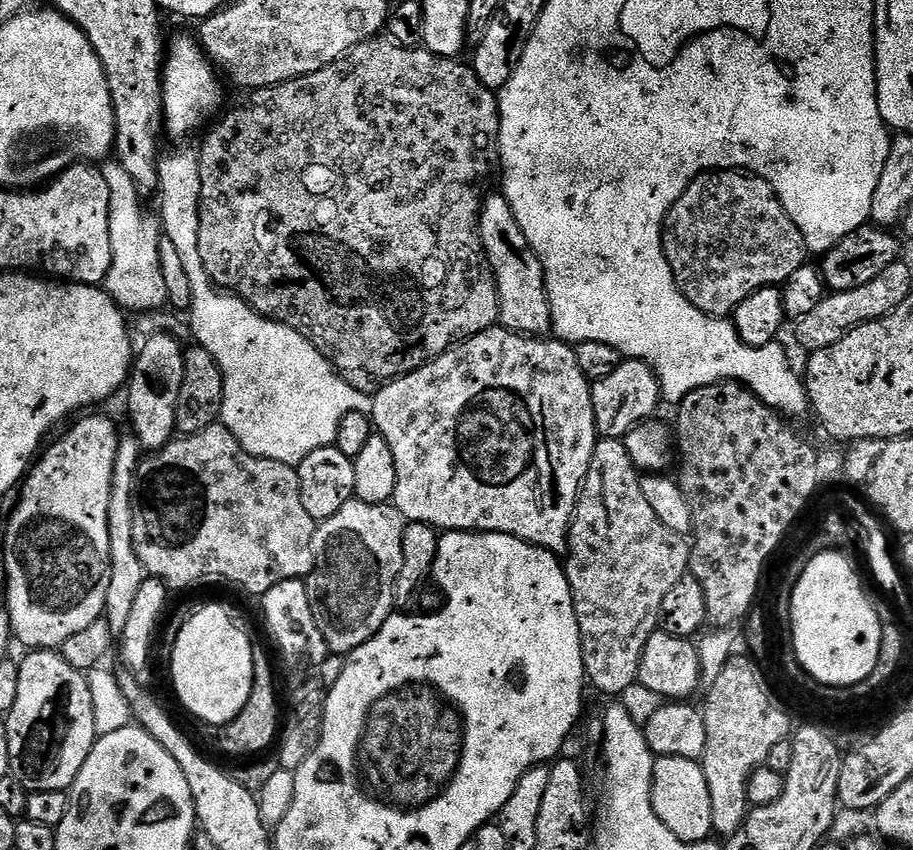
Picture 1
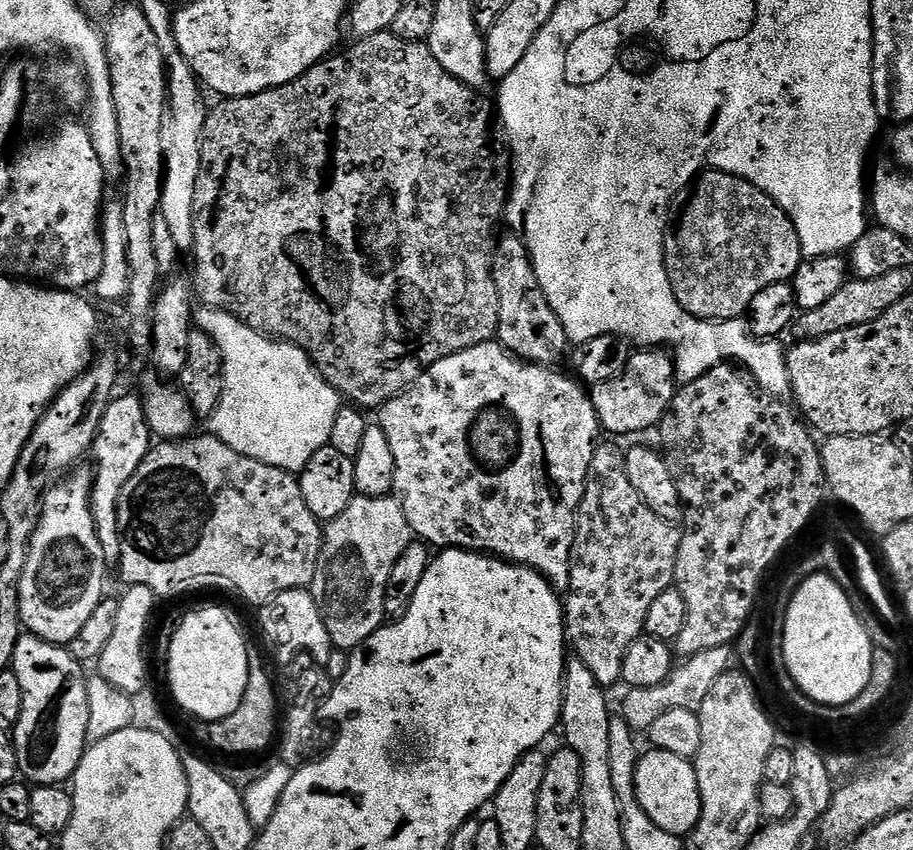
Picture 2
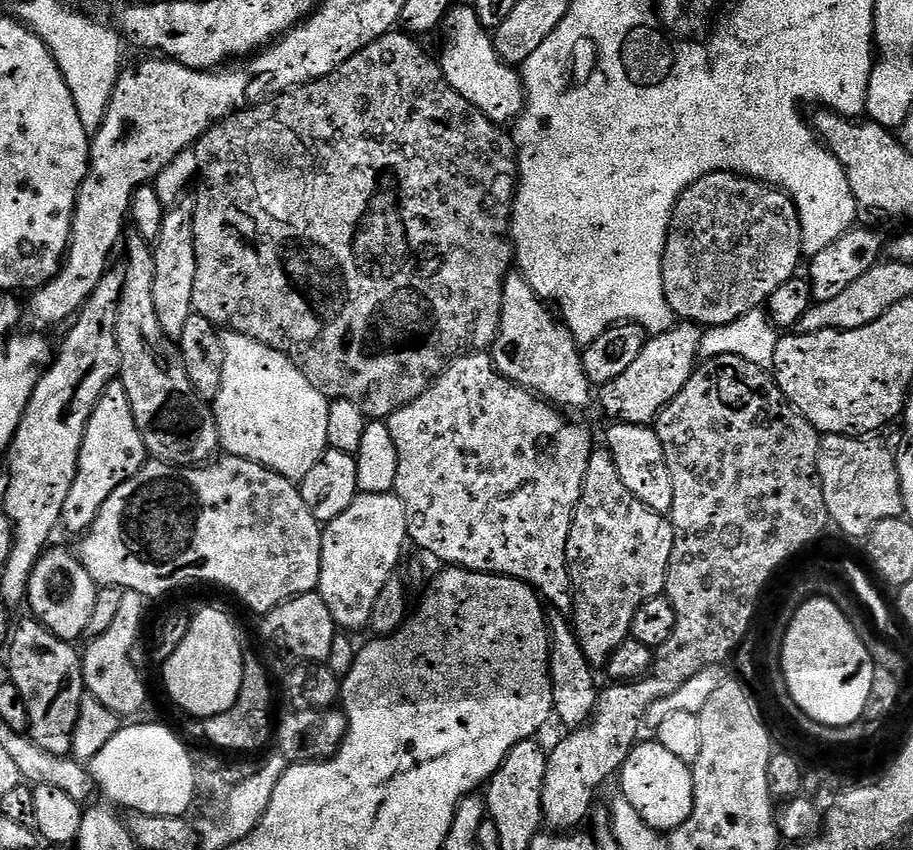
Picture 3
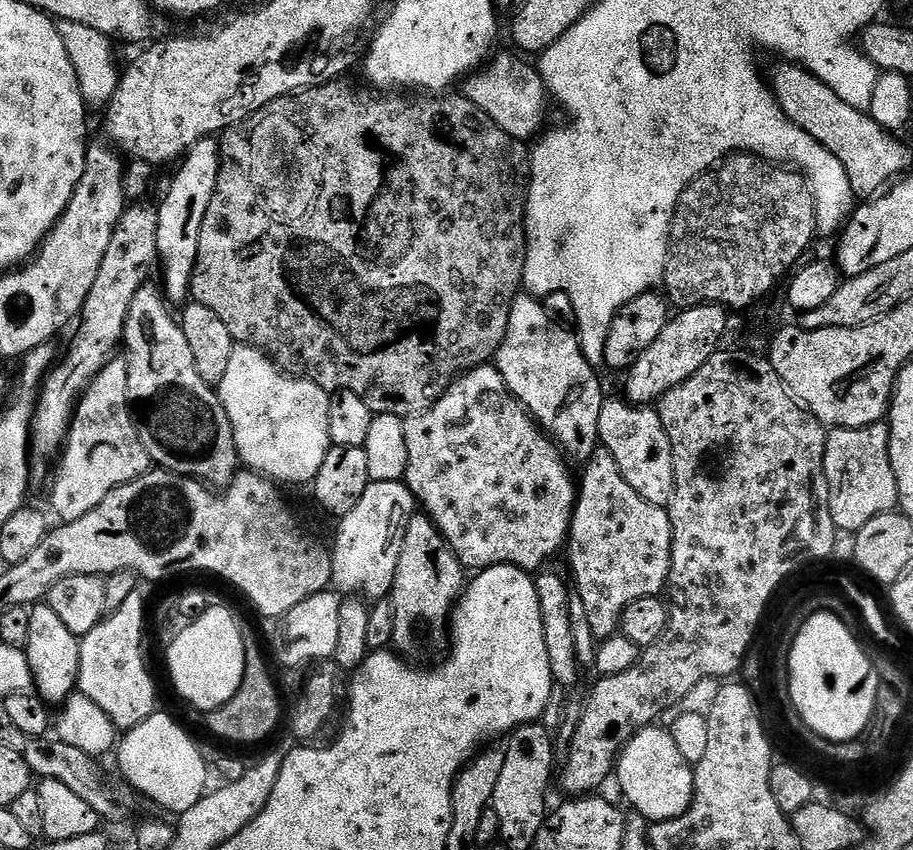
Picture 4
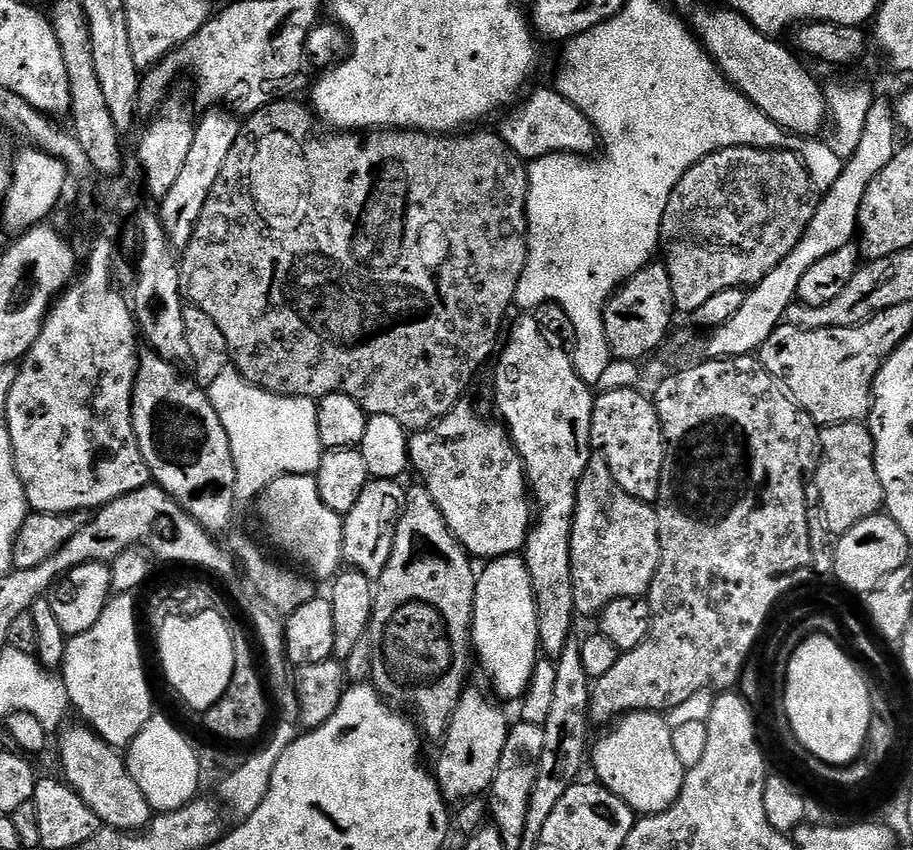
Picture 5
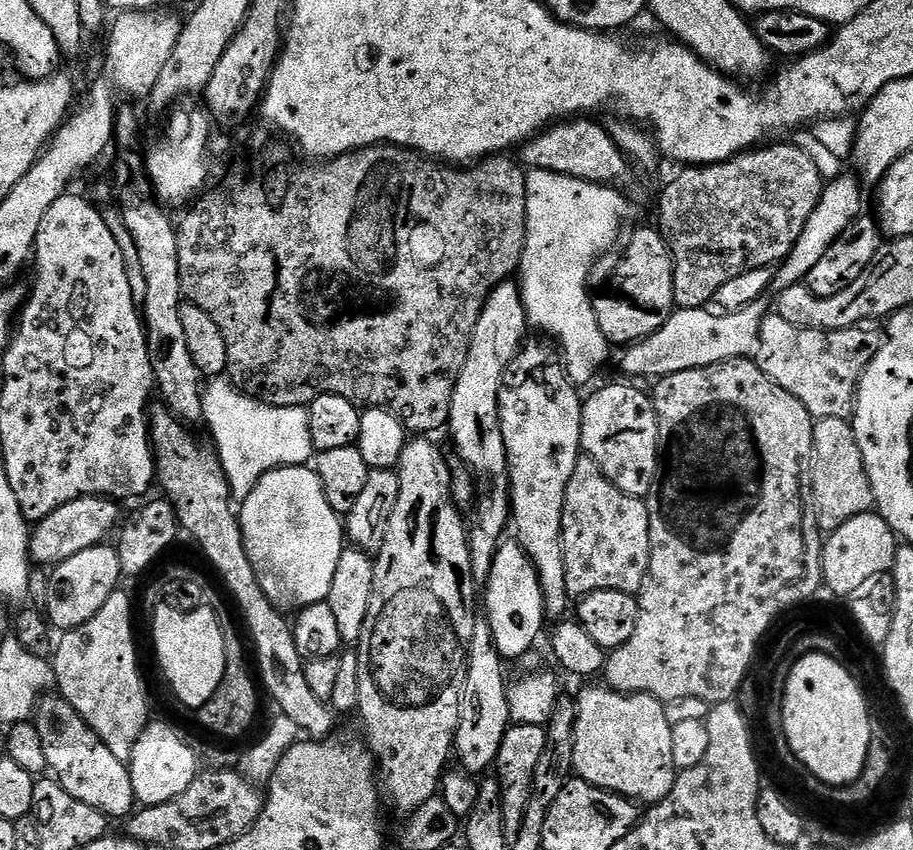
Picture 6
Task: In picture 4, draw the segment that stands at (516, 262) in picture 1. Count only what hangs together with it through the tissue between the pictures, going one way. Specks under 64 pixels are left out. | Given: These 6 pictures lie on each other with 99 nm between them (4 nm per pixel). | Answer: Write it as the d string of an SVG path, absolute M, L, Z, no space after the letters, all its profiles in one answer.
M527 294L517 295L494 367L508 395L539 425L545 437L569 461L586 462L598 447L598 414L606 393L592 373L593 365L581 352L579 339L571 331L563 332L540 304Z

